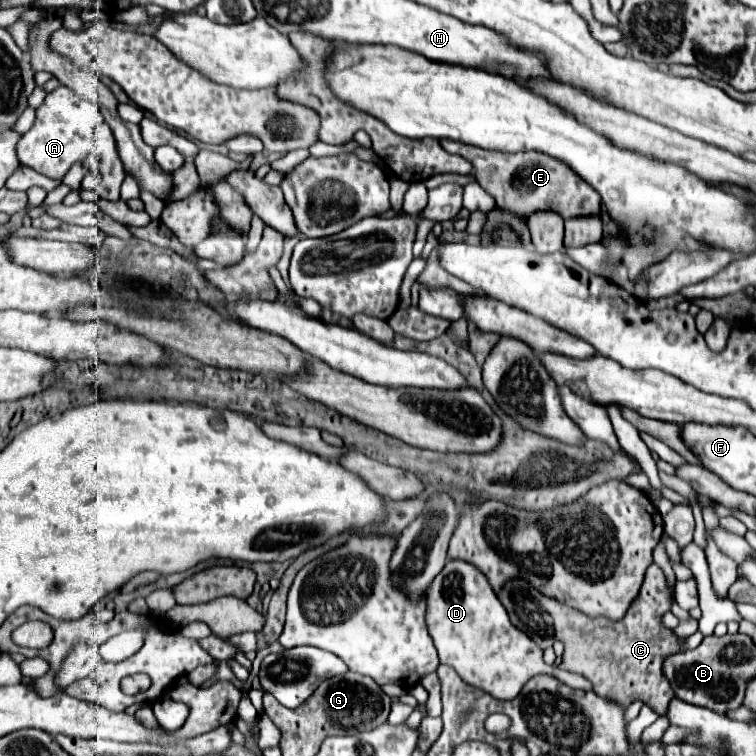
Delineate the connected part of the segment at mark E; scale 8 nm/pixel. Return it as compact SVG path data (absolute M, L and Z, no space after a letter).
M440 139L440 145L472 163L472 173L476 181L488 195L496 199L496 205L500 209L516 211L524 219L532 211L542 209L554 209L564 219L600 213L598 193L594 193L594 189L586 185L586 181L582 181L570 167L562 165L560 161L554 161L554 157L546 157L546 153L494 153L450 139Z

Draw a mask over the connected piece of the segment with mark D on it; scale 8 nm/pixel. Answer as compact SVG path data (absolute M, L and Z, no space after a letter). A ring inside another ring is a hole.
M448 561L446 563L446 567L430 583L428 609L430 609L428 617L426 617L428 631L430 631L430 637L434 639L440 663L454 667L456 673L466 683L470 683L478 689L484 689L486 693L492 693L496 699L514 699L520 693L520 689L524 687L524 683L539 673L554 675L556 679L560 679L572 689L583 691L593 689L592 684L583 676L558 669L555 665L546 665L542 661L542 649L538 649L538 645L534 645L534 641L530 641L530 637L526 637L526 633L522 633L520 629L516 629L510 623L508 613L506 613L504 605L498 601L496 593L490 589L486 575L482 575L482 571L474 569L474 565L470 565L470 563L464 563L464 561Z

